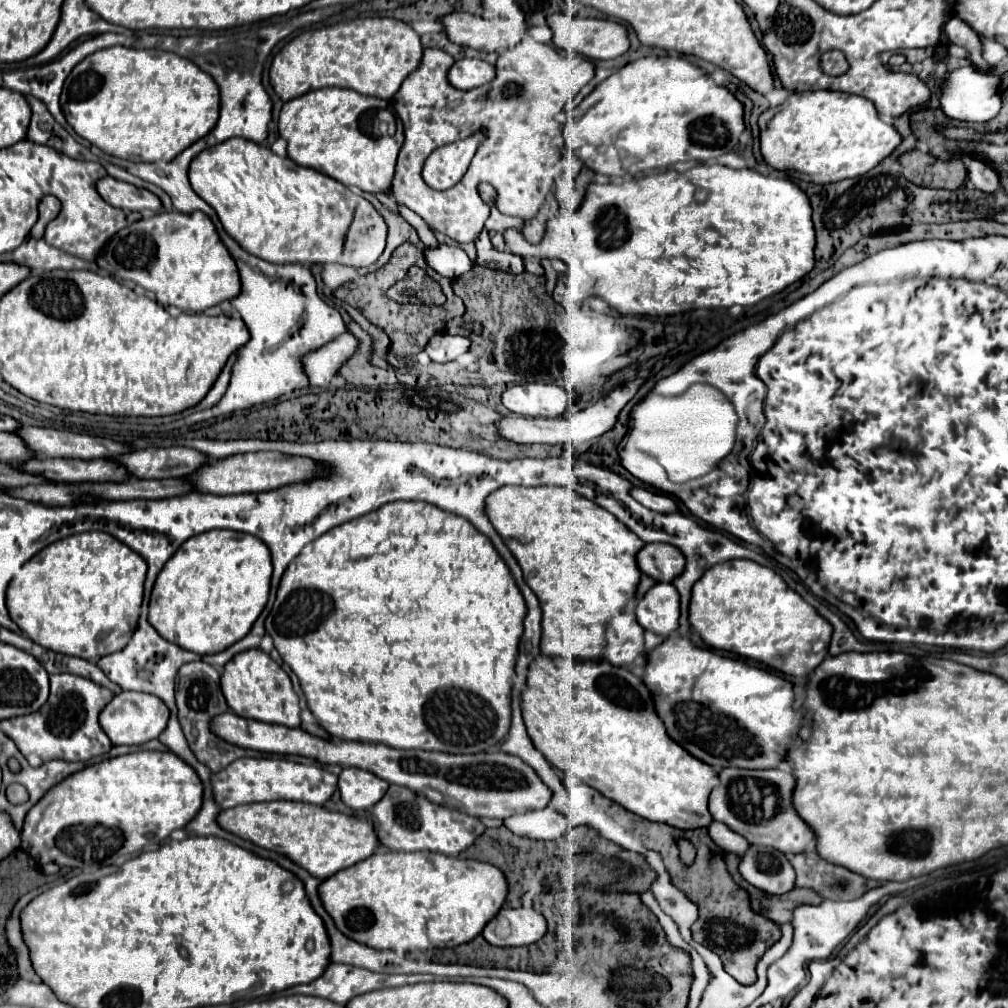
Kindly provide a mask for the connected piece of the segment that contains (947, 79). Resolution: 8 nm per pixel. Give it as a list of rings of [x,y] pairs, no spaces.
[[[973,65],[947,71],[947,75],[943,77],[943,85],[941,85],[941,109],[947,117],[957,119],[957,121],[985,123],[1001,111],[1003,101],[1001,101],[999,91],[997,91],[1000,83],[1000,76],[981,75],[979,71],[975,71]]]

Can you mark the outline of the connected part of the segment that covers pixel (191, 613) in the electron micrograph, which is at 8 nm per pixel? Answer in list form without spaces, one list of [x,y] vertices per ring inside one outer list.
[[[213,529],[187,539],[159,573],[151,603],[149,623],[157,633],[187,651],[219,653],[243,639],[267,605],[271,589],[271,551],[249,533]]]

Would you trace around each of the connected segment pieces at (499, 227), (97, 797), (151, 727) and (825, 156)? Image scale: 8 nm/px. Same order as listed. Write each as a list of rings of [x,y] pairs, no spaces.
[[[495,206],[491,207],[491,212],[489,215],[489,219],[487,219],[487,223],[485,223],[485,229],[487,231],[503,231],[503,229],[507,229],[507,227],[517,227],[517,229],[521,229],[521,223],[523,221],[519,221],[519,219],[515,219],[515,217],[505,217],[505,215],[501,215]]]
[[[137,751],[77,771],[47,791],[25,817],[21,847],[41,865],[57,863],[61,867],[95,871],[97,865],[107,865],[115,857],[139,853],[147,845],[159,845],[171,831],[183,829],[195,817],[199,803],[203,803],[203,783],[193,767],[187,767],[187,763],[171,751]]]
[[[121,691],[101,711],[99,723],[103,731],[109,735],[109,739],[113,741],[113,745],[141,745],[151,739],[157,739],[165,731],[169,715],[171,715],[169,707],[161,699],[155,699],[155,695],[137,693],[137,691]]]
[[[840,91],[793,93],[781,105],[767,109],[759,117],[759,127],[761,127],[761,153],[771,167],[779,171],[789,171],[799,179],[819,185],[865,175],[875,165],[879,165],[887,155],[891,155],[903,141],[903,137],[897,133],[893,125],[879,119],[877,109],[869,99]]]

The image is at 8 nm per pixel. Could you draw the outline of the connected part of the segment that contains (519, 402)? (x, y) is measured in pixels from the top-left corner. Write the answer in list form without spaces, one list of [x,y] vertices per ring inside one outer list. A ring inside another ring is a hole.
[[[523,383],[503,393],[503,405],[525,417],[561,417],[571,403],[567,391],[549,383]]]

